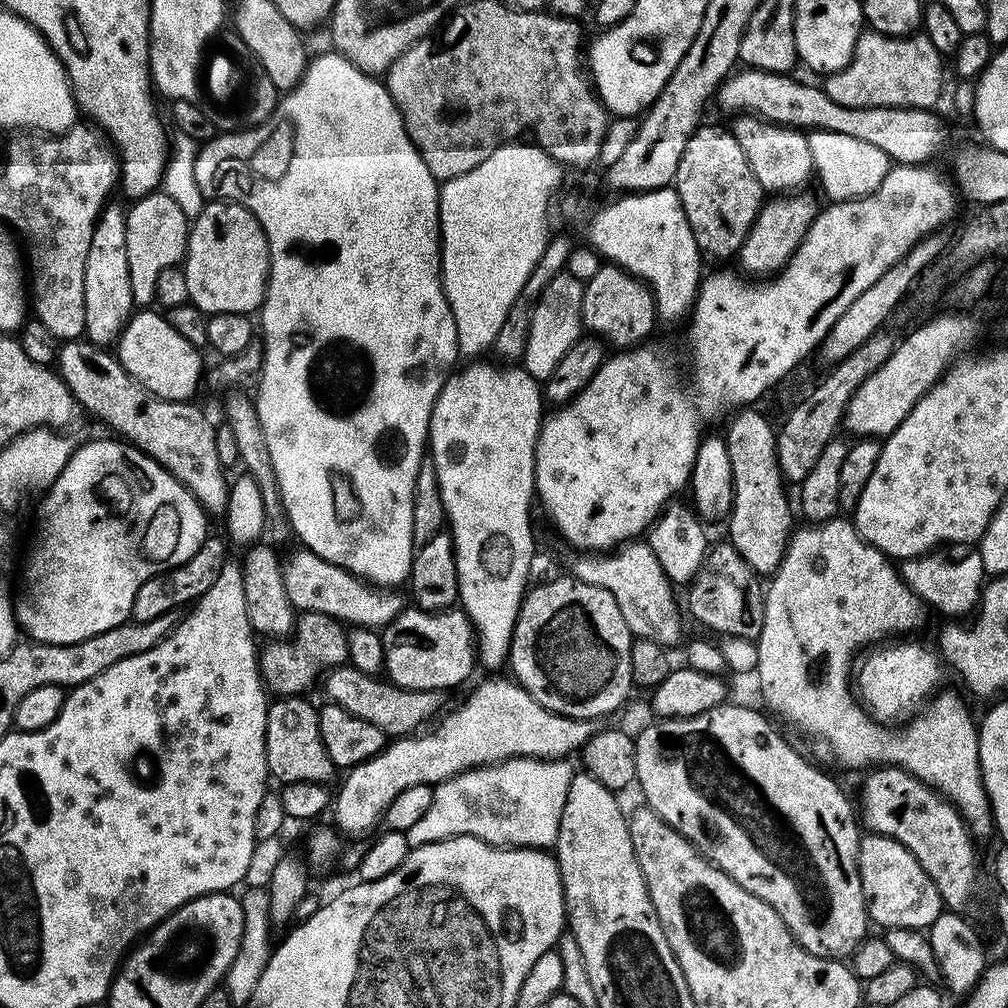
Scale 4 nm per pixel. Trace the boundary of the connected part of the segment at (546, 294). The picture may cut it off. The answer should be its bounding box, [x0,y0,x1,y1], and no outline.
[522,271,585,382]

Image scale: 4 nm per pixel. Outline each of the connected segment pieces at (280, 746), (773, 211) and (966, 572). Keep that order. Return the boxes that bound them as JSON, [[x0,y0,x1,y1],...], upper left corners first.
[[266,695,338,785],[738,190,818,278],[898,544,986,618]]

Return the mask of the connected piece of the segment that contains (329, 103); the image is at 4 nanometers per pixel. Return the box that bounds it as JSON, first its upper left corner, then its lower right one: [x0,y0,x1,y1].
[194,50,460,586]

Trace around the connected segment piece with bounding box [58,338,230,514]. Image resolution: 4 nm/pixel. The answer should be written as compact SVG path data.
M81 338L78 340L70 340L60 345L60 359L58 361L58 375L61 380L63 380L65 386L67 386L70 391L72 391L72 397L75 398L77 404L80 405L81 409L85 413L93 412L94 415L97 416L100 420L105 420L106 423L109 424L110 427L114 428L127 443L131 444L132 447L140 449L141 452L145 452L147 456L151 456L152 459L157 460L160 465L166 471L168 471L172 477L176 480L180 481L181 484L184 485L185 488L191 492L192 496L196 501L200 503L201 508L204 509L205 513L213 514L212 512L216 512L216 514L223 513L224 507L226 506L226 502L228 501L228 485L230 483L229 477L224 477L224 468L220 465L220 448L216 445L216 428L214 425L208 421L208 416L203 412L200 408L195 408L195 403L185 402L183 400L167 400L166 398L158 398L153 394L150 390L146 390L142 387L137 380L135 380L132 375L127 372L126 369L120 364L119 359L115 355L112 356L107 347L101 346L99 344L94 344L89 342L87 339Z

